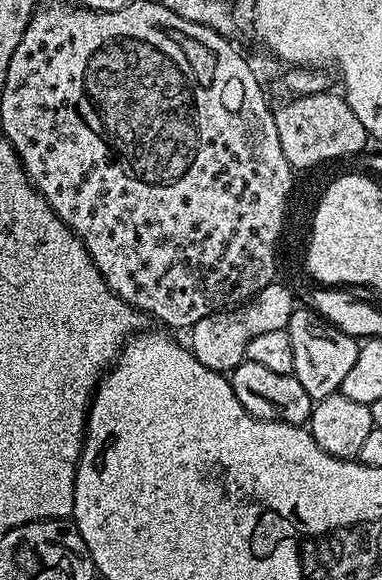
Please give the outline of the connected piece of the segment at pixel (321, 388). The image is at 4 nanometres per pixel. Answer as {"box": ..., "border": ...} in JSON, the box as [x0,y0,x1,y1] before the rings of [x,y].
{"box":[286,307,360,402],"border":[[[311,307],[292,308],[286,330],[289,339],[293,339],[293,375],[297,383],[309,391],[312,402],[338,393],[341,383],[345,383],[345,374],[357,360],[360,342],[339,330]]]}

